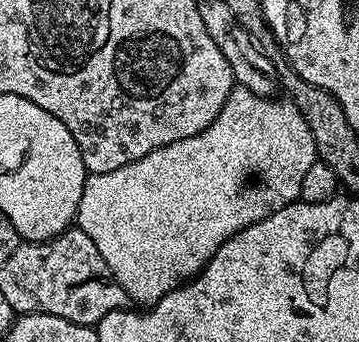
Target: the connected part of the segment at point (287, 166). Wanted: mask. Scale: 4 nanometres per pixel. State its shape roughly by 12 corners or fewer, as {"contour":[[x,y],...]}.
{"contour":[[235,87],[199,135],[89,173],[76,228],[130,302],[300,198],[292,101]]}

